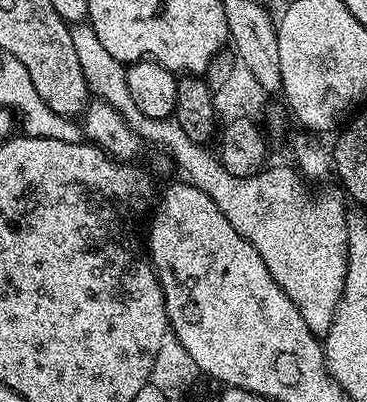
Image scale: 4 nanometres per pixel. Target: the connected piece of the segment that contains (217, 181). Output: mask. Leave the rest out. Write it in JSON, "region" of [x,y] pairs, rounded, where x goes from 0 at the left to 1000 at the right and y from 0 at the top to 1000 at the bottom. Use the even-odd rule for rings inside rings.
{"region":[[[207,60],[193,67],[193,80],[202,100],[202,139],[213,139],[213,162],[223,167],[223,189],[234,199],[243,226],[270,251],[300,259],[300,269],[319,274],[335,289],[338,306],[384,348],[395,356],[420,353],[458,378],[460,388],[480,400],[482,418],[501,430],[493,435],[507,438],[510,450],[520,453],[526,463],[561,478],[561,488],[572,488],[583,498],[583,507],[594,507],[594,517],[605,517],[605,532],[616,537],[616,547],[627,547],[638,577],[649,577],[649,587],[681,597],[681,607],[692,607],[692,617],[703,617],[703,637],[714,637],[714,647],[725,647],[725,667],[736,667],[736,687],[747,687],[757,716],[768,716],[768,726],[779,726],[779,736],[790,736],[790,746],[801,746],[812,776],[823,776],[823,796],[834,796],[839,813],[864,836],[891,831],[894,818],[905,811],[910,776],[926,754],[932,716],[943,697],[948,532],[943,520],[937,522],[935,507],[905,483],[850,485],[828,465],[834,453],[815,420],[798,418],[793,410],[787,410],[790,415],[733,410],[706,433],[678,443],[627,438],[627,428],[616,428],[616,418],[586,381],[572,383],[569,371],[529,358],[529,348],[507,348],[507,328],[488,313],[480,291],[420,299],[409,289],[387,289],[387,279],[376,279],[365,246],[354,241],[341,157],[311,149],[311,139],[300,139],[300,129],[289,129],[289,109],[267,109],[267,90],[251,65]]]}

